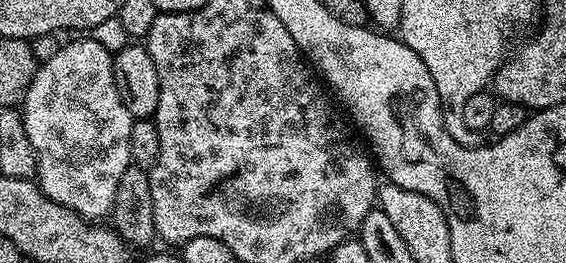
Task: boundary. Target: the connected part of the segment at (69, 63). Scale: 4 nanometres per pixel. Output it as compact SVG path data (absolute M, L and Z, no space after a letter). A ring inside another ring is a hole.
M80 36L77 38L80 38L77 42L65 41L61 45L59 52L55 53L50 59L39 63L34 80L30 84L30 88L26 92L22 103L22 117L24 119L26 134L30 136L30 144L34 144L34 152L36 153L36 178L38 179L40 191L50 200L54 200L58 204L62 204L66 208L78 212L83 218L104 220L112 213L114 196L118 192L118 180L122 180L122 172L126 172L128 167L132 165L132 157L130 156L130 128L134 119L131 112L126 108L126 104L122 104L122 96L118 96L118 84L114 80L114 68L112 67L113 53L89 36Z

